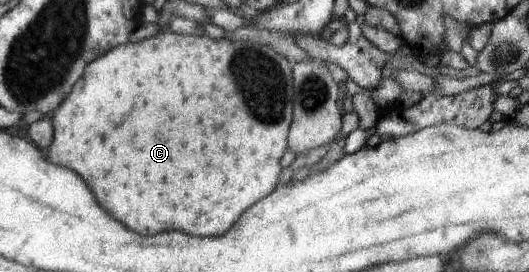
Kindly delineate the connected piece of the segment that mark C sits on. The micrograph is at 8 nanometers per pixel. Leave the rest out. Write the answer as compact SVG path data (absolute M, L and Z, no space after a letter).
M167 30L147 40L109 50L107 54L93 60L87 70L89 70L87 84L83 74L79 82L73 86L73 92L67 96L67 100L57 108L55 114L50 115L50 120L53 120L55 140L52 140L53 144L49 146L47 156L53 164L77 172L85 180L85 184L93 190L97 202L101 202L101 206L109 210L109 214L113 214L113 218L117 218L129 230L141 236L159 234L163 230L181 230L185 234L197 234L197 236L225 234L251 204L255 204L257 200L265 198L275 190L282 169L279 160L285 148L288 148L287 134L291 126L294 94L291 64L273 48L249 41L233 42L225 38L213 39L207 34L184 35Z

